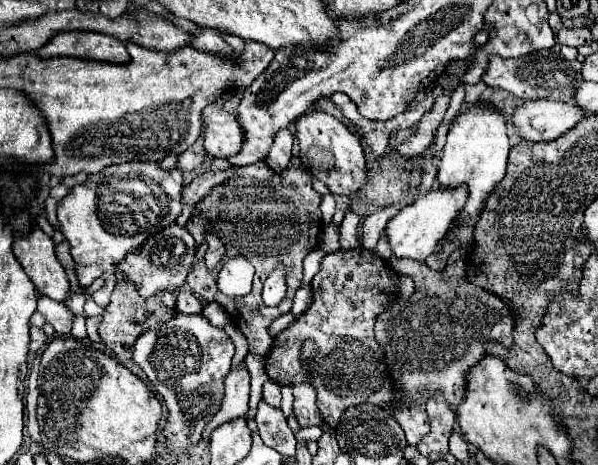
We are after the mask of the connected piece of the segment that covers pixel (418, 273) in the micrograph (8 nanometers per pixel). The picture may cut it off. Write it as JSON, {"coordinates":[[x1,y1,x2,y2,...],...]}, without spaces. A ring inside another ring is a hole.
{"coordinates":[[464,248,453,251,448,258,448,266,442,272,430,270,418,260,390,258,390,264,398,274,414,280,416,292,410,298,398,298,388,310,384,310,384,314,378,316,374,332,386,352,386,364,392,368,392,378,406,398,406,402,394,410,394,416,412,446,428,434,424,404,434,396,434,392,440,390,452,406,464,400,464,376,484,356,482,342,494,338,506,346,512,344,512,308,498,296,466,282,467,254]]}

